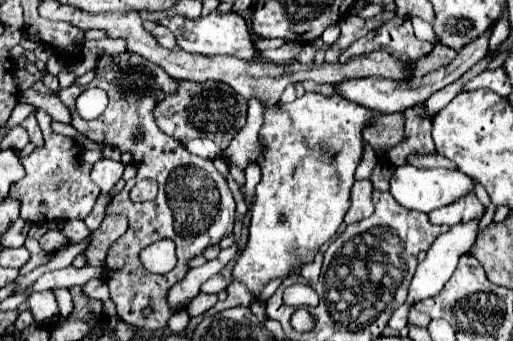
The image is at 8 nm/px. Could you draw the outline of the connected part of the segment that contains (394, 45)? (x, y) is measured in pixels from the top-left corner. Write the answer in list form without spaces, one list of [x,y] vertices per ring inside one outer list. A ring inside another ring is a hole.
[[[393,17],[387,23],[383,23],[381,27],[377,27],[373,33],[351,43],[347,47],[347,51],[341,53],[339,61],[345,63],[347,59],[351,59],[355,55],[369,53],[375,49],[385,49],[387,53],[391,53],[395,57],[403,57],[403,61],[415,61],[415,59],[427,55],[433,49],[433,43],[419,41],[413,35],[413,25],[409,19]]]

